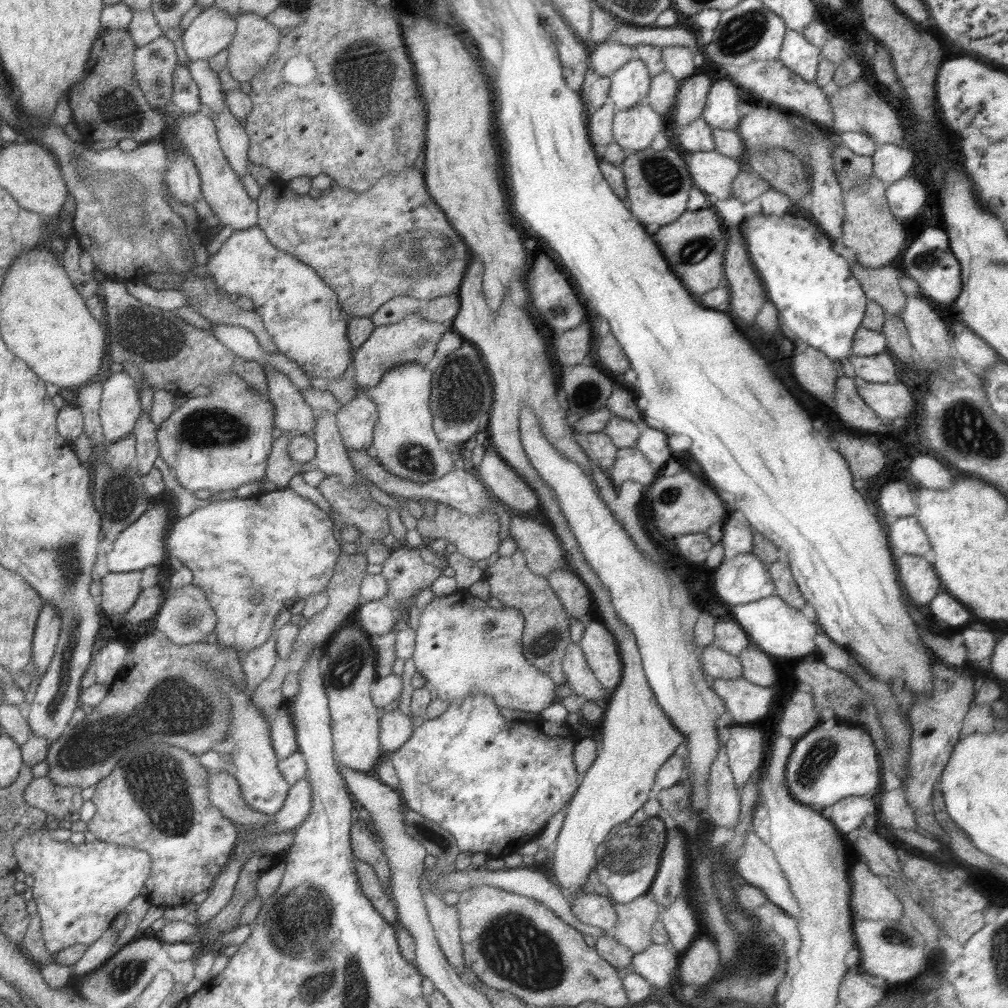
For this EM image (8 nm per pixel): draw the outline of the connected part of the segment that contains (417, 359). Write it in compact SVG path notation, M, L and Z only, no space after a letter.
M419 312L405 316L401 322L395 322L389 326L377 326L371 332L371 336L353 354L355 384L363 390L371 390L371 388L377 388L379 380L385 374L389 374L389 370L393 370L395 366L403 366L407 362L427 366L433 360L439 338L443 338L443 334L447 330L449 330L449 326L445 326L441 322L429 322L429 320L421 318Z

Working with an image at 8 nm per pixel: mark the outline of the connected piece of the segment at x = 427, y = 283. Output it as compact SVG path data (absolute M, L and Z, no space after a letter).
M413 166L405 168L403 172L399 174L387 174L383 176L381 180L377 180L377 184L367 190L367 192L349 192L347 188L333 188L329 194L323 194L319 198L309 198L307 194L299 196L299 194L293 194L291 188L289 188L289 182L283 182L283 180L275 180L271 182L269 186L261 186L261 194L259 198L255 200L257 202L257 226L263 230L265 238L277 248L277 250L283 250L285 254L291 254L293 258L297 258L299 262L311 266L317 276L337 294L337 302L341 306L341 310L345 314L349 314L349 318L357 316L357 318L365 318L371 314L375 314L379 310L379 306L383 306L385 302L389 302L391 298L395 296L413 296L417 300L421 300L425 304L425 300L433 300L433 298L439 298L439 296L447 296L447 294L457 294L459 292L459 286L461 286L461 280L465 276L465 270L471 262L471 252L469 252L469 246L463 242L463 238L459 236L459 232L449 224L447 216L439 210L439 206L433 202L433 198L429 196L427 188L425 188L425 178L423 174L419 174Z

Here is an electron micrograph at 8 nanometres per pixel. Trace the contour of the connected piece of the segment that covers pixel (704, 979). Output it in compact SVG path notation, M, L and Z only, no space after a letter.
M699 934L693 944L681 954L677 978L683 986L693 984L697 990L701 990L717 978L717 966L717 942L707 934Z

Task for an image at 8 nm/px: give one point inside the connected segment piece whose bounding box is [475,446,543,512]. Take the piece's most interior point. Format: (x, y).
(503, 483)

